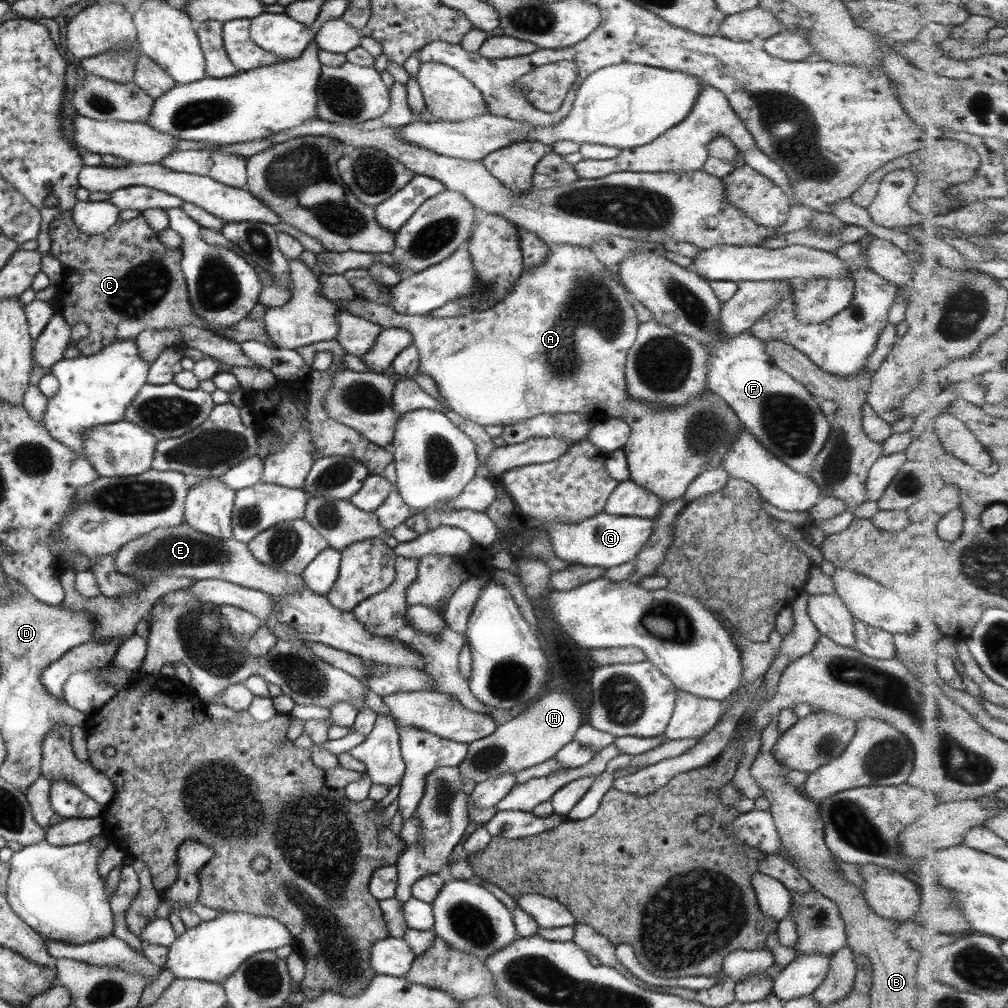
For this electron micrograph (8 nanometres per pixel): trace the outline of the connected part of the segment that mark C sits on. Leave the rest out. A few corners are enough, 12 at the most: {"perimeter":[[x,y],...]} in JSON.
{"perimeter":[[139,215],[48,224],[60,315],[79,355],[193,325],[269,346],[266,306],[229,327],[187,301],[181,252]]}

